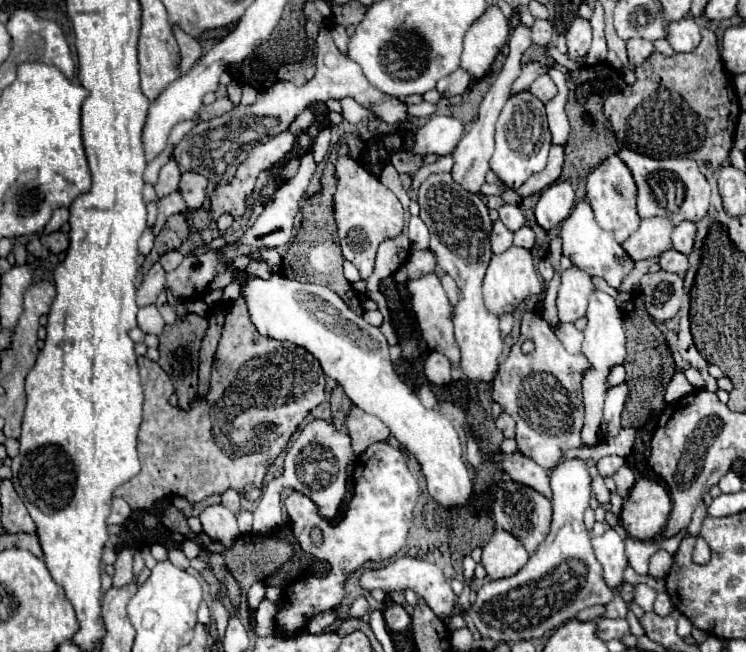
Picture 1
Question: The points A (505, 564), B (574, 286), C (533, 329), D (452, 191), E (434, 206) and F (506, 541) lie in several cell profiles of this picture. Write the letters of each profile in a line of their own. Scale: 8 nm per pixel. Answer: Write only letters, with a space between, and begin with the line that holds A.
A F
B
C
D E

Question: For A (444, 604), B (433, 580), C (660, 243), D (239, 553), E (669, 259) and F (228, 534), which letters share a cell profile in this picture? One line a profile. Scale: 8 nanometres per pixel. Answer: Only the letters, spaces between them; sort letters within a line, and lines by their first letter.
A B
C
D
E
F

